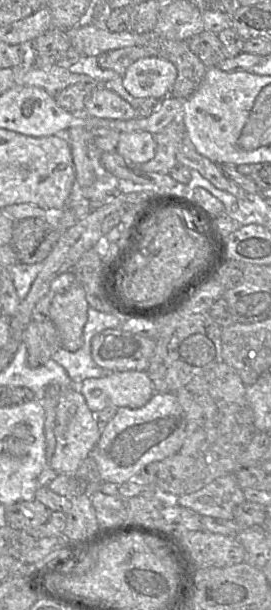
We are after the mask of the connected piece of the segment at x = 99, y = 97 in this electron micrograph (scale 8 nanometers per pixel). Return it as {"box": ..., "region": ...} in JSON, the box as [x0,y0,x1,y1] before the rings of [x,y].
{"box":[84,85,137,120],"region":[[[103,85],[98,86],[86,101],[84,113],[87,116],[113,120],[131,120],[137,117],[134,107]]]}

